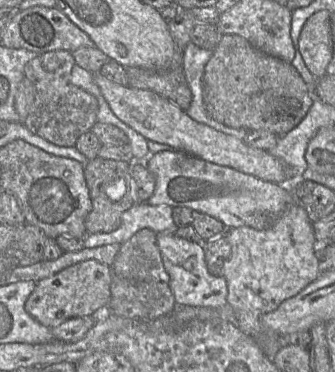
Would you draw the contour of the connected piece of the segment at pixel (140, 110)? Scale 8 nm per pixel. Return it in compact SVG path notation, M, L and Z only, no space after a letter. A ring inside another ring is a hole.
M100 73L94 74L94 81L116 117L148 141L169 145L173 150L231 167L266 181L282 185L292 185L295 181L295 175L290 168L268 151L252 148L241 138L222 133L193 120L179 106L151 90L122 86Z

